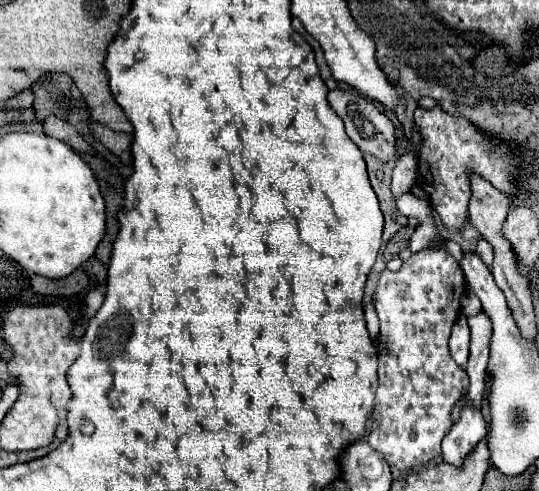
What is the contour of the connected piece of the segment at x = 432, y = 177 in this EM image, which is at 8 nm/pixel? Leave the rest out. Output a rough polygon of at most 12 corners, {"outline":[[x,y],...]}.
{"outline":[[418,106],[418,186],[448,230],[476,172],[516,194],[514,156],[472,122]]}

